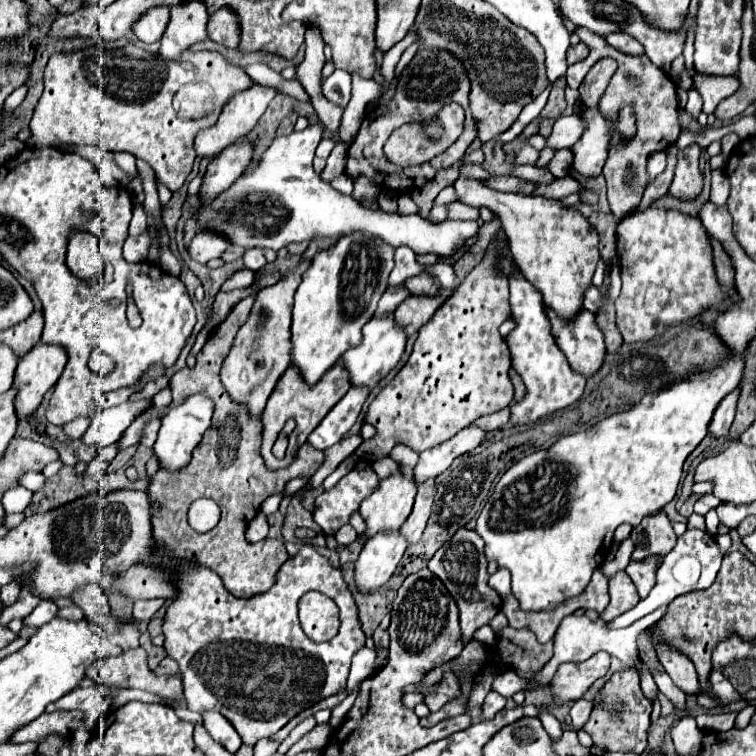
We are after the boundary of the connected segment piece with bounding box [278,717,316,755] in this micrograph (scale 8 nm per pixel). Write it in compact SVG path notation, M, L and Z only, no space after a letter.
M314 717L304 719L304 721L302 721L302 723L300 723L300 725L298 725L298 727L296 727L296 729L294 729L290 735L288 735L288 739L286 739L284 743L280 743L278 753L282 753L282 755L284 755L284 753L286 753L286 751L288 751L288 749L290 749L290 747L292 747L292 745L294 745L294 743L296 743L296 741L302 737L302 735L306 735L308 731L312 731L312 727L314 727L314 725L316 725Z

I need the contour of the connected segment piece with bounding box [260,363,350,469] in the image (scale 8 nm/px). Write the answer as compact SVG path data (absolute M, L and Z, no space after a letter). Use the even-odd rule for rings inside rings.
M336 363L336 365L334 365L316 385L312 385L312 387L302 381L300 373L298 373L294 367L288 367L286 373L282 375L282 379L278 381L276 389L272 391L268 403L266 403L264 411L262 411L262 417L260 417L260 419L262 419L262 449L260 449L260 455L262 455L264 463L266 463L266 467L268 467L268 469L284 469L284 467L288 467L288 465L294 461L294 457L296 457L296 453L298 453L298 447L302 447L302 445L306 443L308 435L320 425L320 421L326 417L326 413L348 393L348 389L350 389L348 373L344 371L344 367L342 367L340 363ZM288 419L294 419L294 421L296 421L296 429L294 429L292 435L290 435L290 445L288 445L288 451L286 451L286 457L284 457L284 459L276 459L276 457L272 455L272 445L274 445L278 433L282 431L282 427L284 427L284 423L286 423Z

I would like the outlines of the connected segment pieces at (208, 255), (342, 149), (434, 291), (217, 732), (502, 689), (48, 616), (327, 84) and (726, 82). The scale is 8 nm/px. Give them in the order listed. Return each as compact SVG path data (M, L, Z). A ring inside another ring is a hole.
M198 231L192 243L188 245L188 251L192 259L200 263L208 263L214 257L220 257L232 243L228 239L222 239L222 235L214 235L214 231Z
M338 143L338 145L332 149L330 157L326 159L326 167L324 167L324 171L320 173L326 183L332 183L332 179L336 179L336 177L340 177L340 175L344 173L346 151L348 151L348 145L344 145L344 143Z
M422 271L414 277L408 277L402 285L406 287L406 291L410 291L410 295L438 295L440 291L436 275L430 271Z
M218 711L202 714L204 727L212 738L234 754L242 745L242 740L230 721Z
M502 671L492 683L492 689L504 697L512 697L514 693L524 691L526 687L528 687L526 679L518 679L518 675L514 675L514 671Z
M42 601L33 611L23 620L24 626L40 627L56 617L59 608L51 601Z
M336 69L324 83L322 83L322 93L324 97L346 109L348 107L348 101L350 101L350 89L352 89L352 75L348 71L342 71L342 69Z
M694 73L694 87L700 93L704 101L704 111L714 113L716 105L724 99L730 97L738 89L740 81L734 79L734 75L696 75Z

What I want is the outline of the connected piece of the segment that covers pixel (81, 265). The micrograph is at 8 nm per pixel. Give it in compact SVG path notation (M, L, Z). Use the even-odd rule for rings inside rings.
M72 231L68 243L68 267L86 281L100 279L100 251L98 239L88 231Z

